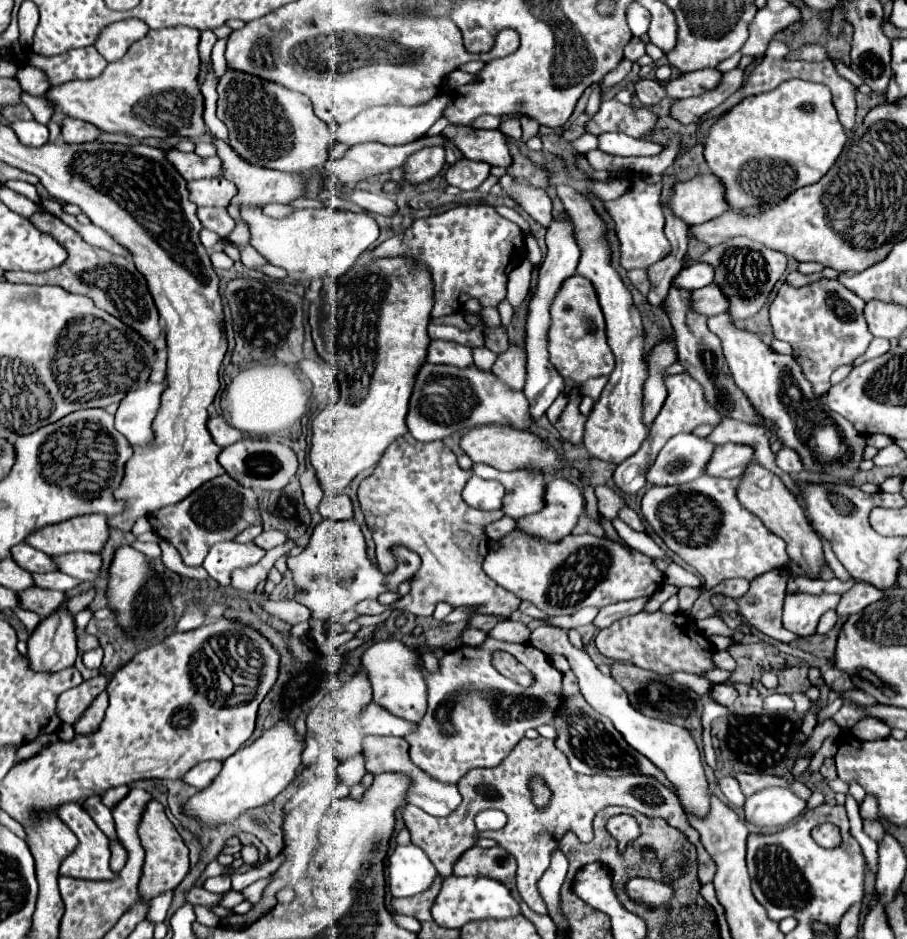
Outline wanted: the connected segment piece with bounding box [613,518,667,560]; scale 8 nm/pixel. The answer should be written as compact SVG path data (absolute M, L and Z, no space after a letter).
M619 518L613 522L613 526L615 526L617 534L619 534L633 550L639 550L641 554L645 554L645 556L649 556L649 558L653 558L653 560L663 560L663 558L667 558L665 550L661 550L647 534L635 532L633 528L629 528L629 526L627 526L625 522L621 522Z

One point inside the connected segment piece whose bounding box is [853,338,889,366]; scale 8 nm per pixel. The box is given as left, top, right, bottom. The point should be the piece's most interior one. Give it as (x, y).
(879, 346)

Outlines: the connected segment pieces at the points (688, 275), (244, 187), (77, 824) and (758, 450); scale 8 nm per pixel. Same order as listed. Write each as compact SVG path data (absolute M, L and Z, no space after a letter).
M699 262L699 264L693 264L691 268L683 268L679 276L675 276L675 286L697 290L711 284L713 278L715 278L715 268L711 268L711 264Z
M215 140L217 146L217 156L223 160L223 178L231 180L237 186L237 200L233 202L235 206L239 204L255 204L255 206L265 206L269 202L281 202L287 204L295 198L299 198L303 194L303 178L297 178L293 174L285 174L285 172L275 172L269 168L259 168L253 164L247 164L243 158L239 158L233 148L223 142L223 140Z
M71 802L71 804L59 806L57 814L79 840L77 848L63 860L61 874L71 876L71 878L83 878L83 880L111 880L111 878L115 878L117 874L113 874L109 870L109 838L99 830L99 826L93 822L93 818L87 814L87 810L81 804Z
M723 418L723 422L707 436L713 444L725 444L725 442L739 442L739 444L749 444L755 448L755 462L767 470L771 470L773 474L777 474L787 488L797 496L797 488L795 488L795 480L793 476L787 476L777 464L775 464L775 454L769 450L769 434L765 428L757 426L757 424L749 424L749 422L741 422L741 420L731 420L731 418Z

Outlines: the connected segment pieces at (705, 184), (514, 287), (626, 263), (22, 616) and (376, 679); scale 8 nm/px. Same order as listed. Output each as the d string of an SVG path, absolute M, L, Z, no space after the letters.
M705 172L687 182L675 184L675 192L671 196L671 208L675 216L685 220L685 224L695 226L729 210L725 200L725 186L715 174Z
M523 260L511 274L509 274L509 284L507 284L507 300L511 302L513 308L517 308L527 292L529 292L529 280L531 280L531 270L533 266L529 260Z
M629 174L629 182L631 182L631 188L621 198L603 202L603 206L615 222L615 234L617 234L619 248L621 248L621 260L619 260L621 266L625 270L633 270L633 268L645 270L671 252L669 240L663 234L665 218L663 218L663 210L659 206L661 182L647 184L641 174Z
M17 608L17 610L15 610L15 616L25 624L25 628L27 628L29 634L31 634L31 632L39 626L39 622L41 622L41 618L39 618L35 612L29 612L29 610L23 610L23 608Z
M401 640L375 642L373 646L369 646L367 652L363 652L361 664L371 680L372 700L399 718L405 718L409 722L419 722L427 710L427 682L423 680L421 662L423 662L423 650L409 648Z

